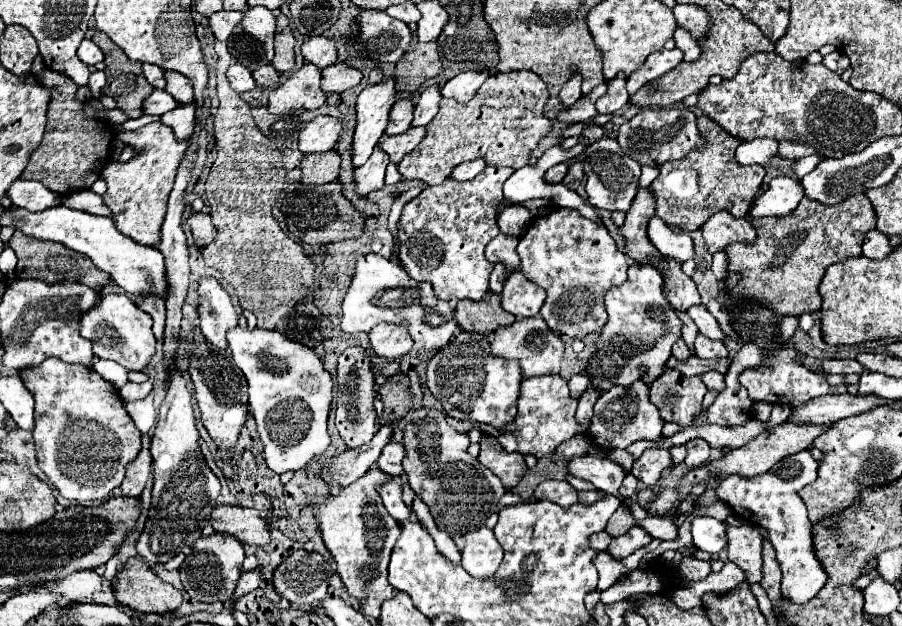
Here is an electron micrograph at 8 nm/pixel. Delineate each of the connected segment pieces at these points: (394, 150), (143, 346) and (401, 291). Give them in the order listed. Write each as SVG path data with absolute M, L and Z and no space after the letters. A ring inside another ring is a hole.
M409 128L405 134L401 136L383 136L379 140L379 148L389 156L389 160L393 164L399 164L403 160L403 156L407 156L425 136L425 128Z
M107 294L99 304L87 310L81 318L79 334L93 342L93 354L103 360L113 360L127 370L143 370L155 354L155 336L151 332L153 320L137 304L123 294Z
M365 254L355 262L355 274L343 298L341 330L345 334L371 332L371 328L379 322L407 324L413 342L425 350L445 348L453 332L459 328L455 322L453 306L445 300L439 300L433 294L431 284L415 282L399 264L379 254Z

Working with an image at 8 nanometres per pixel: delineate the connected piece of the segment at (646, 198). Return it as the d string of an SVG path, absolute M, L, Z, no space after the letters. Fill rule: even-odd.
M639 188L633 204L631 204L631 210L625 214L625 224L621 226L621 236L625 240L625 254L629 258L633 258L637 264L651 264L651 266L657 266L653 262L653 258L661 258L657 248L651 244L651 240L647 238L647 222L649 218L655 214L655 198L651 194L651 190L643 190Z

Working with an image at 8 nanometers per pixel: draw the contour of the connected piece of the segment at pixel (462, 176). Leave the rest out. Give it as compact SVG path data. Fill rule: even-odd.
M473 160L473 162L463 162L463 164L459 164L455 170L453 170L453 174L451 174L451 178L453 180L473 180L481 170L485 168L485 162L483 160Z

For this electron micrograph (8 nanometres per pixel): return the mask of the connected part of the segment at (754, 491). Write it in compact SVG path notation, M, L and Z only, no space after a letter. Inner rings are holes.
M803 450L795 456L787 456L771 468L771 472L741 478L741 476L727 476L715 488L719 500L723 500L731 510L741 518L767 530L767 538L775 548L783 580L781 580L781 596L791 600L793 604L807 604L811 598L819 594L823 584L827 582L827 572L819 566L819 558L815 556L813 548L813 524L807 518L807 508L799 498L799 490L817 478L817 462L813 460L809 450Z

